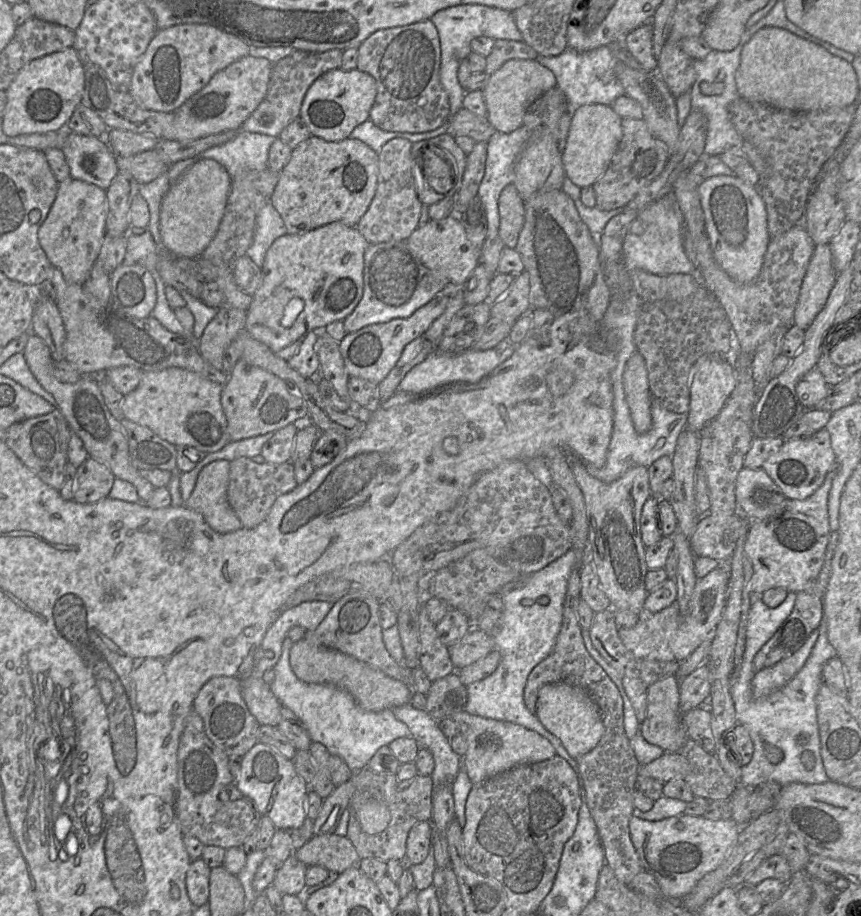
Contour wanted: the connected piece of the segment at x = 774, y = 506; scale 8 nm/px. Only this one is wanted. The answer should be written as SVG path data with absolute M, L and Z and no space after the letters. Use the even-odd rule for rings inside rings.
M743 467L735 484L738 509L751 520L764 520L776 513L787 499L763 469Z

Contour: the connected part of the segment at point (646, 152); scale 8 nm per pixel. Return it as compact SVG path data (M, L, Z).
M623 118L623 136L606 172L592 185L596 207L610 211L626 206L637 193L656 178L664 169L670 150L652 135L644 119Z

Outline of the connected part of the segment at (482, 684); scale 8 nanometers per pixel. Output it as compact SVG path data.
M569 550L542 570L530 575L521 575L519 579L508 583L500 590L504 607L500 628L494 634L494 649L500 652L500 663L490 676L468 685L465 706L465 710L472 715L512 722L539 733L552 743L557 755L564 758L576 774L582 774L577 760L568 753L560 739L544 727L536 714L527 708L524 688L531 671L550 655L555 646L562 625L568 580L572 570L579 563L580 555L574 550Z

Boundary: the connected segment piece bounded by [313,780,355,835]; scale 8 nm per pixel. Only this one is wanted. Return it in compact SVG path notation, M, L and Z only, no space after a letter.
M349 780L337 786L334 791L324 799L319 814L314 820L314 835L334 833L354 793L355 786L353 782Z

